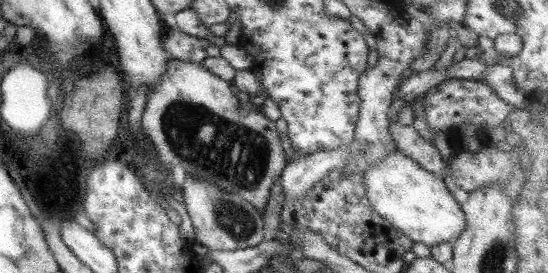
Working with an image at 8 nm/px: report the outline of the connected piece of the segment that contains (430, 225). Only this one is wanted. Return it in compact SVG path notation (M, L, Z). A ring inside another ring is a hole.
M390 152L368 170L360 172L370 207L410 241L427 247L449 242L466 227L461 205L456 202L440 176L420 168L402 152Z

